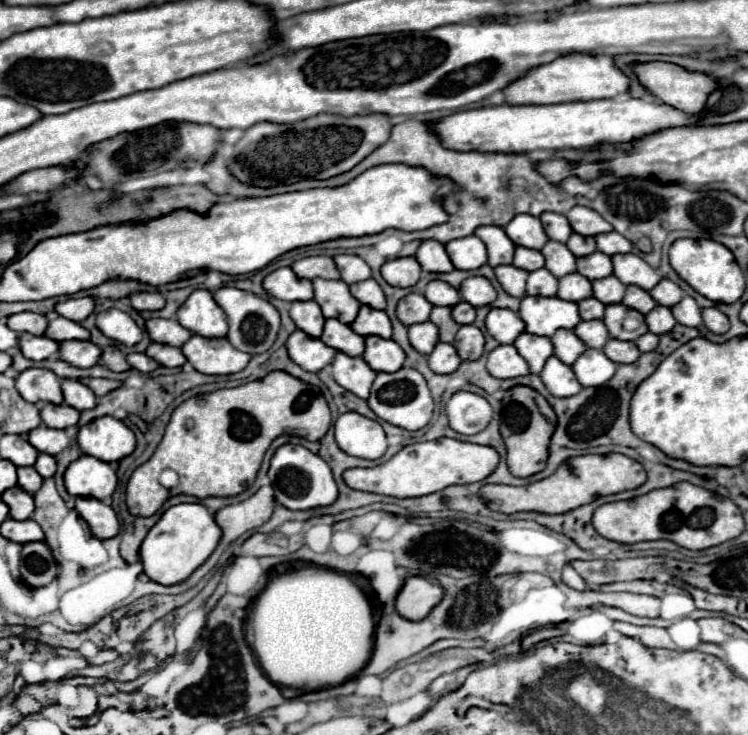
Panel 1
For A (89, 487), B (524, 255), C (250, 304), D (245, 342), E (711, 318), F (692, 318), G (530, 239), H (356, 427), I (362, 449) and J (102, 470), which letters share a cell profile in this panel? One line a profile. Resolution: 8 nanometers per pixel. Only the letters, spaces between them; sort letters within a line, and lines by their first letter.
A J
B
C D
E
F
G
H I

